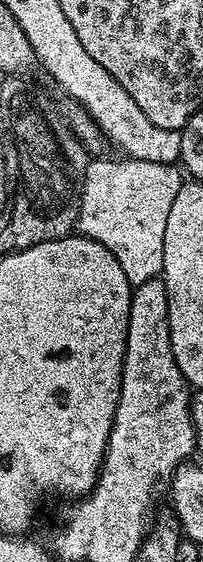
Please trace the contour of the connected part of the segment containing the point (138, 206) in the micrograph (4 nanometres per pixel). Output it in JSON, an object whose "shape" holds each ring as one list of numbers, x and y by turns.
{"shape":[[106,157,90,160,82,172,79,185,79,206,76,230,86,239,103,245,119,261,119,267,127,275,130,286,137,286,158,278,163,272,164,230,167,229,168,214,178,193,179,180,183,175,176,164,166,164,138,159,109,161]]}

